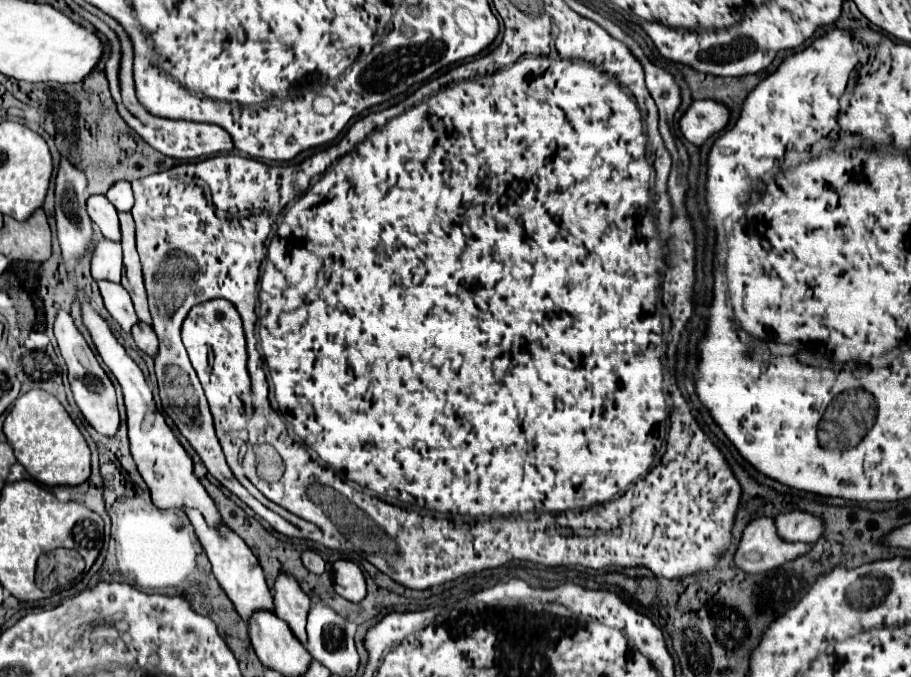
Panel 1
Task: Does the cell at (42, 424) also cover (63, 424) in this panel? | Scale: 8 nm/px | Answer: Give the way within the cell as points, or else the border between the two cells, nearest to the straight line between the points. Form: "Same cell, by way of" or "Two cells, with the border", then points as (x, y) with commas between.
Same cell, by way of (52, 420)

